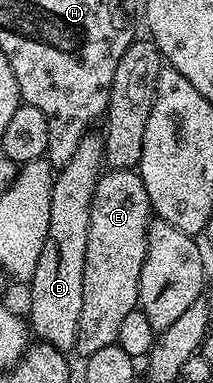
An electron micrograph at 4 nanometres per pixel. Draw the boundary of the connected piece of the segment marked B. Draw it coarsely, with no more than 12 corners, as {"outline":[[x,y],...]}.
{"outline":[[89,132],[59,167],[28,290],[30,330],[78,340],[90,204],[106,166]]}

